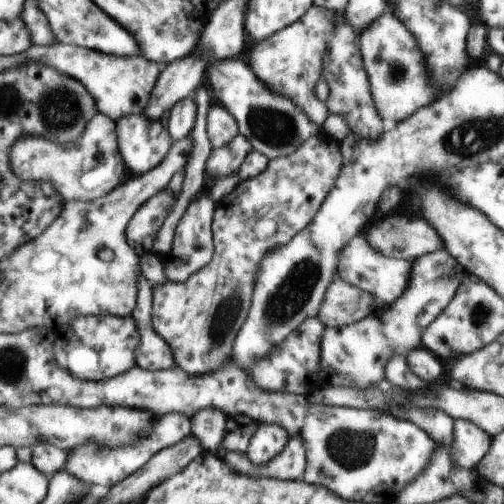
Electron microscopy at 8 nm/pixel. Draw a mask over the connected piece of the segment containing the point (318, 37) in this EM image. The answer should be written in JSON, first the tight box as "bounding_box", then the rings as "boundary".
{"bounding_box":[250,5,338,127],"boundary":[[[312,5],[304,16],[272,34],[266,44],[258,44],[256,52],[254,48],[250,52],[250,66],[256,66],[258,76],[262,76],[262,84],[266,84],[272,92],[290,98],[317,127],[323,126],[329,113],[326,105],[314,94],[314,86],[322,78],[322,54],[326,52],[326,44],[334,34],[338,15],[326,8]]]}

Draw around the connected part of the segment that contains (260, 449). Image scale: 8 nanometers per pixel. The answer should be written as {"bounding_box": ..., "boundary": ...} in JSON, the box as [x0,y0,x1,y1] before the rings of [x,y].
{"bounding_box":[246,423,289,466],"boundary":[[[259,423],[246,454],[254,464],[262,466],[280,454],[289,441],[288,432],[282,426]]]}

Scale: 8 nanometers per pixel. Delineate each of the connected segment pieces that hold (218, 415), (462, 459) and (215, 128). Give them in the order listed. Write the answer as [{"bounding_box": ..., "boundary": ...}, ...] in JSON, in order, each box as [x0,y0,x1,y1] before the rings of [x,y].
[{"bounding_box":[190,408,228,454],"boundary":[[[204,408],[190,416],[191,434],[196,436],[198,444],[202,444],[204,452],[214,454],[221,447],[228,423],[226,418],[226,413],[216,410],[216,408]]]},{"bounding_box":[451,418,492,469],"boundary":[[[462,418],[454,421],[454,442],[451,446],[451,458],[456,468],[475,469],[488,454],[492,436],[470,420]]]},{"bounding_box":[207,103,239,148],"boundary":[[[221,103],[210,104],[207,120],[207,135],[211,148],[226,146],[239,134],[239,128],[234,116]]]}]

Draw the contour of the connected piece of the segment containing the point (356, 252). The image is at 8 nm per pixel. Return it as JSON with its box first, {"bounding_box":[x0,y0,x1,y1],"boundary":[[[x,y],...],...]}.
{"bounding_box":[336,234,412,306],"boundary":[[[358,234],[342,248],[338,256],[336,278],[374,294],[384,306],[388,306],[396,302],[396,298],[400,298],[404,290],[408,290],[406,286],[410,284],[408,282],[410,270],[412,270],[412,261],[396,260],[396,258],[384,256],[378,250],[374,250],[362,234]]]}

